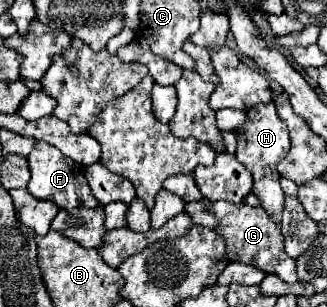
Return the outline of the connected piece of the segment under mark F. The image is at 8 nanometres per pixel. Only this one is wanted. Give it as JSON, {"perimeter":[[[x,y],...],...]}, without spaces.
{"perimeter":[[[37,140],[35,148],[27,156],[27,162],[29,162],[29,172],[31,172],[31,180],[27,184],[27,190],[29,190],[31,196],[35,196],[39,200],[51,200],[63,210],[71,210],[71,208],[77,208],[77,206],[95,208],[99,204],[97,198],[93,198],[89,184],[85,182],[85,176],[83,176],[85,168],[81,164],[73,162],[71,158],[67,158],[65,154],[61,154],[51,144]]]}

